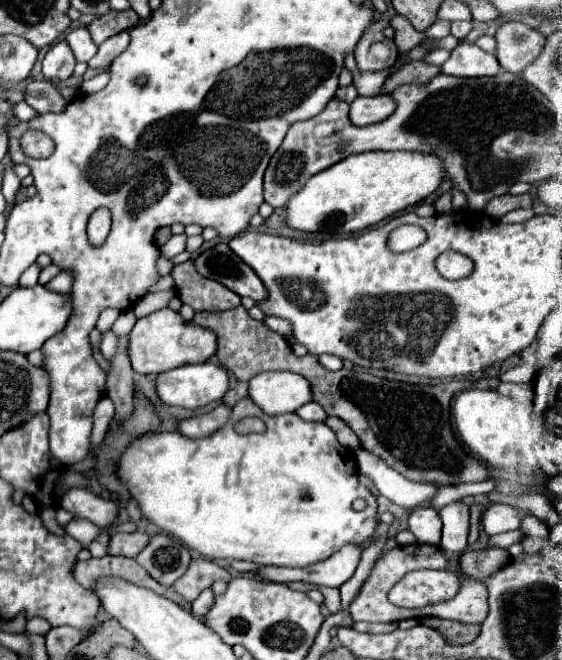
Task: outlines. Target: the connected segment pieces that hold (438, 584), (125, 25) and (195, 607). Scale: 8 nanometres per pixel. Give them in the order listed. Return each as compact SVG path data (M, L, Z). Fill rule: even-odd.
M411 571L389 591L389 599L399 607L425 607L455 597L459 587L461 577L457 573Z
M125 9L125 11L107 11L105 15L93 19L87 29L91 33L91 39L95 45L101 45L103 41L107 41L109 37L113 37L115 33L127 31L133 25L139 23L137 13L133 13L133 9Z
M211 588L205 589L196 600L192 602L192 612L203 617L214 603L214 593Z

